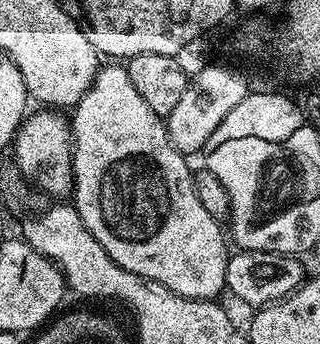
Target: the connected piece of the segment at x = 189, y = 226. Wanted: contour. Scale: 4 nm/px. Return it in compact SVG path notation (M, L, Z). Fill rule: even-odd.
M101 66L96 73L96 80L71 112L70 130L70 195L77 213L98 245L102 245L110 258L130 273L158 281L182 297L215 300L216 294L225 290L226 265L230 254L225 232L223 235L218 220L206 213L196 192L193 168L188 168L189 160L169 141L165 120L156 115L154 109L142 101L138 89L134 89L127 66Z

